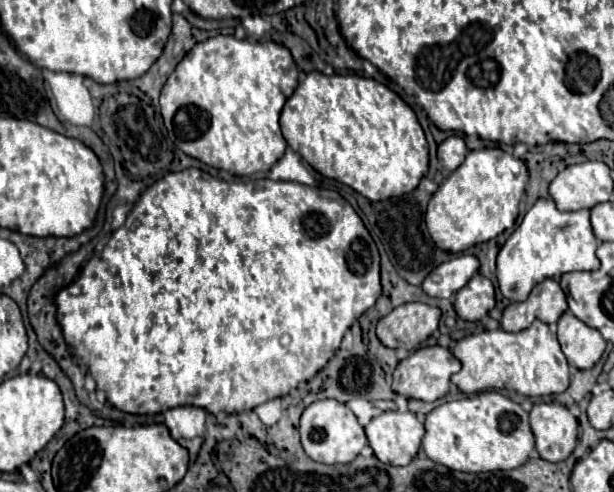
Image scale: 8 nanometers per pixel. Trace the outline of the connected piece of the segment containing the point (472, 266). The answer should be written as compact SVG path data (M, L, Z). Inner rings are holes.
M459 255L435 267L423 281L423 291L431 297L449 299L477 273L479 261L473 255Z

